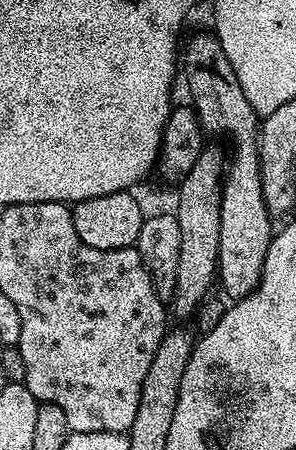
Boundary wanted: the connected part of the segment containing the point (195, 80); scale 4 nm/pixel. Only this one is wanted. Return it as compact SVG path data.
M209 30L202 31L199 35L194 35L190 39L190 44L185 44L184 47L184 67L186 63L186 87L190 90L189 102L194 108L194 112L198 114L198 119L202 123L203 132L207 136L210 135L223 135L228 142L234 146L234 152L228 155L228 166L224 171L224 178L222 180L222 196L220 197L220 253L218 254L218 274L216 276L217 286L222 286L221 294L227 300L237 301L248 297L258 288L258 282L262 276L264 269L264 257L268 257L268 245L270 244L272 236L275 234L276 227L273 227L272 217L266 211L266 202L264 201L264 189L262 188L262 160L258 154L258 133L260 130L260 116L252 109L252 105L248 105L248 97L244 97L244 89L240 89L240 81L236 81L236 73L232 69L232 65L228 65L228 57L224 57L224 49L220 45L218 36L211 33Z

